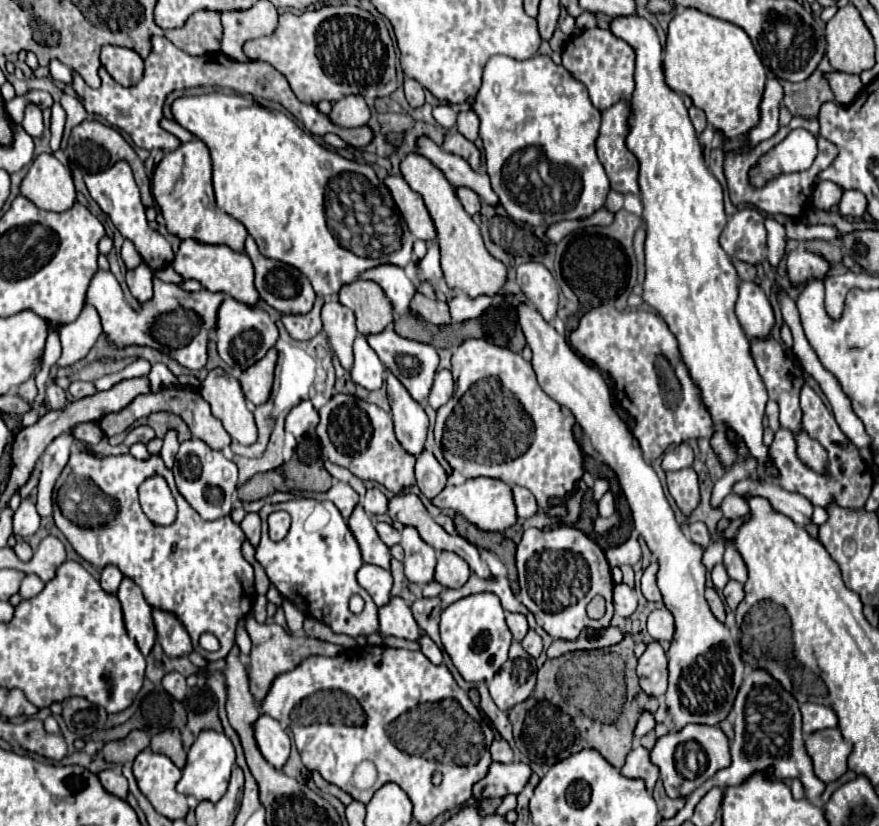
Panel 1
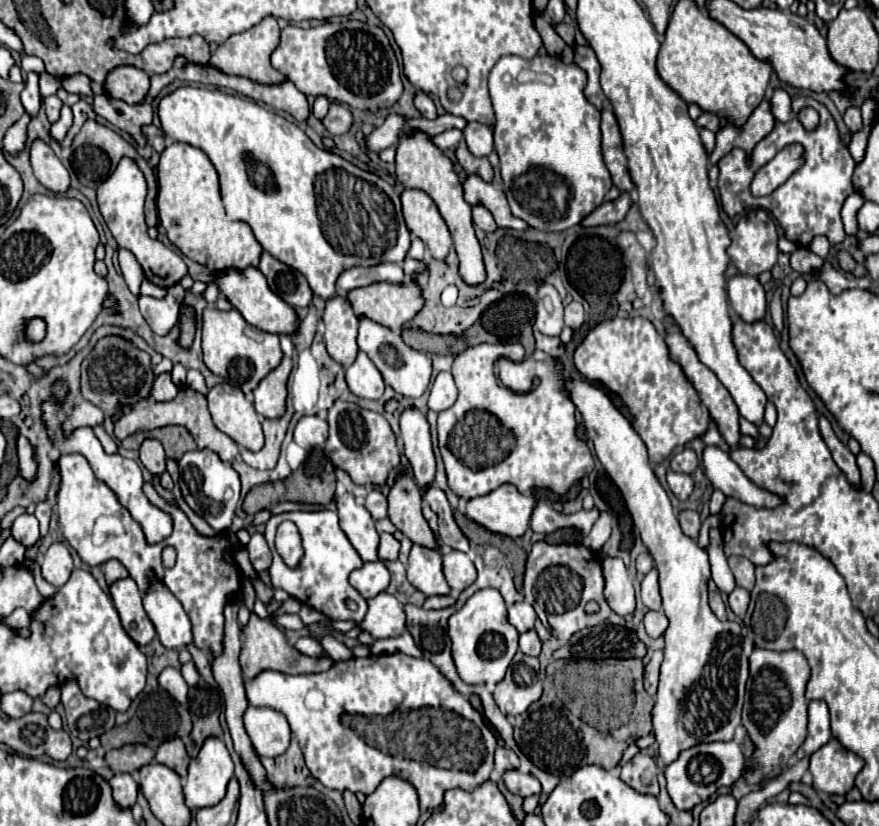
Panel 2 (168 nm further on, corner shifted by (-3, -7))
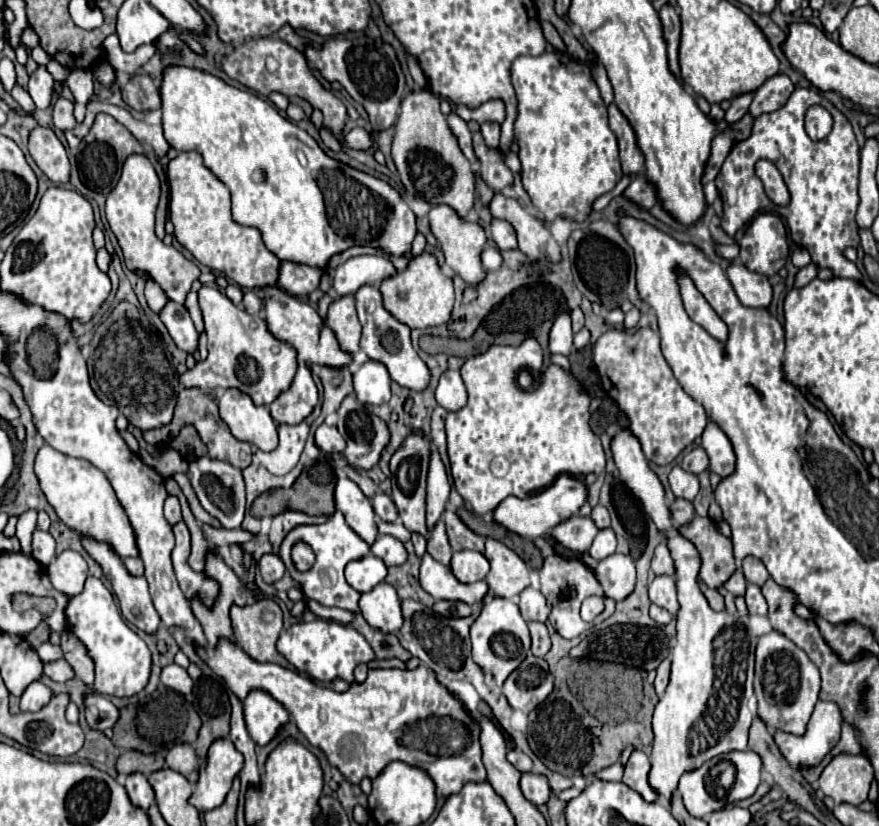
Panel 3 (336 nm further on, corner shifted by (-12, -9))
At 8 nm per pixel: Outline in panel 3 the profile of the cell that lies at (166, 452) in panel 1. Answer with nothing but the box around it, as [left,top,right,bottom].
[164,495,182,525]

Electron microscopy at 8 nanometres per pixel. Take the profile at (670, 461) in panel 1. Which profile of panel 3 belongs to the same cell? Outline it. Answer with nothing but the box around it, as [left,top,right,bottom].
[680,447,708,475]

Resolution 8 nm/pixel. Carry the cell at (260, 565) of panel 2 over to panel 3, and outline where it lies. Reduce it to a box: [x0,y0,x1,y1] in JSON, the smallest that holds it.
[258,553,286,583]

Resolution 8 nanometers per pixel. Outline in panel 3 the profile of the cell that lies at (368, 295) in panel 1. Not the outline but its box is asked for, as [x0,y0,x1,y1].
[380,253,454,329]

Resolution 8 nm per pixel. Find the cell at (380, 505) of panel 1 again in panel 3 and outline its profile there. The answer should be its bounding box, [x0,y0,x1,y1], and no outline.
[372,493,398,521]

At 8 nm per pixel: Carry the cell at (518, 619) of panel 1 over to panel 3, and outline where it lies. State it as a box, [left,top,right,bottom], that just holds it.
[518,587,548,621]

